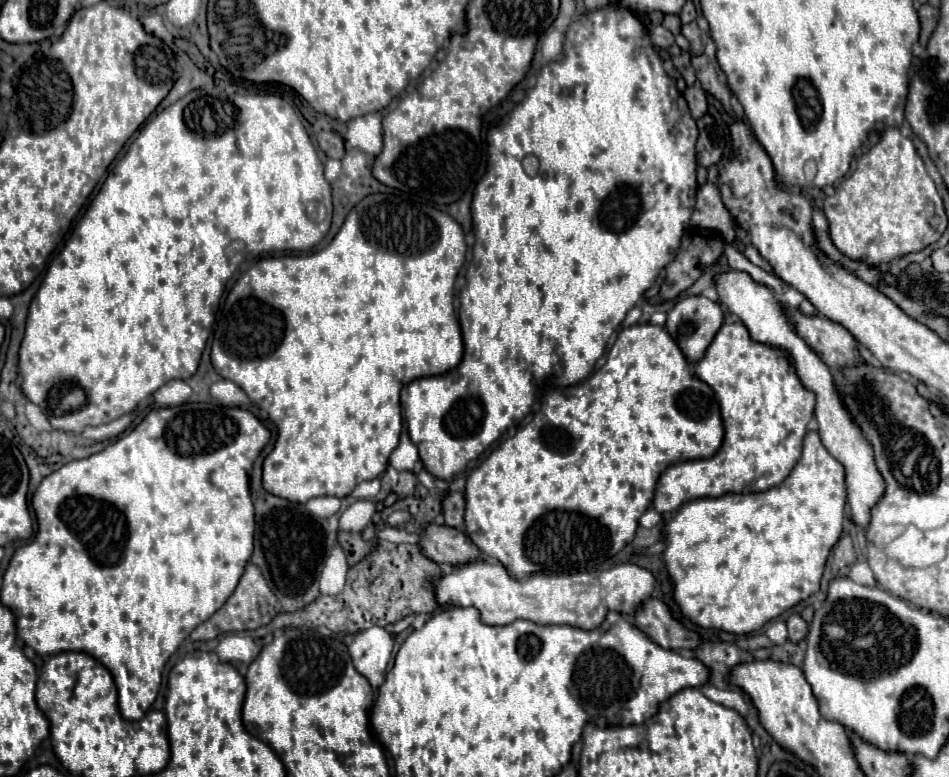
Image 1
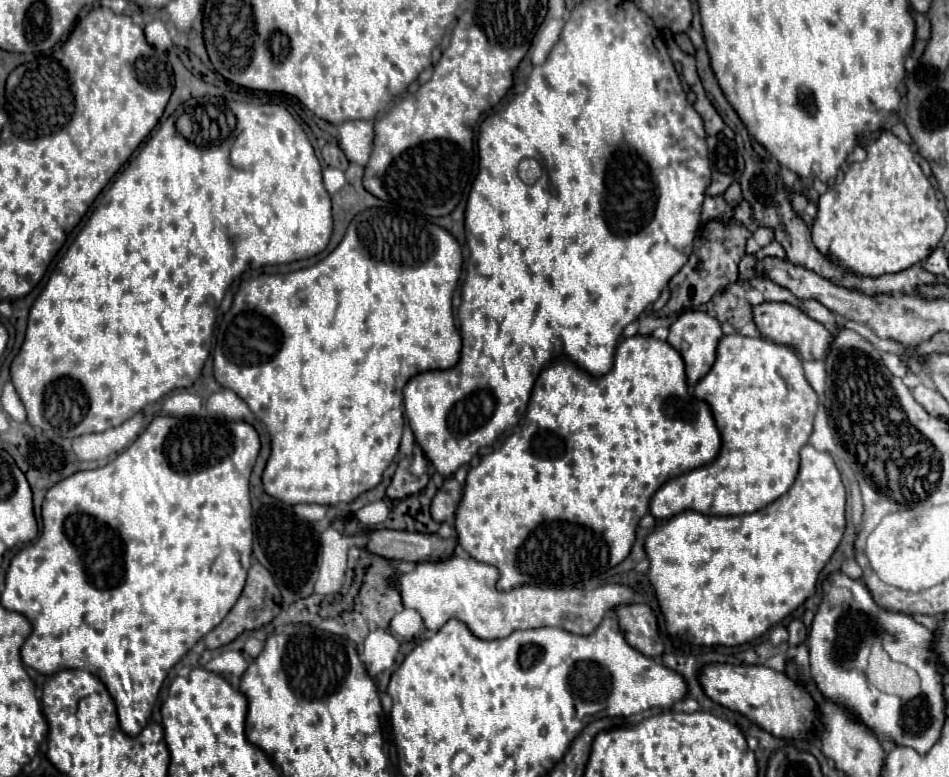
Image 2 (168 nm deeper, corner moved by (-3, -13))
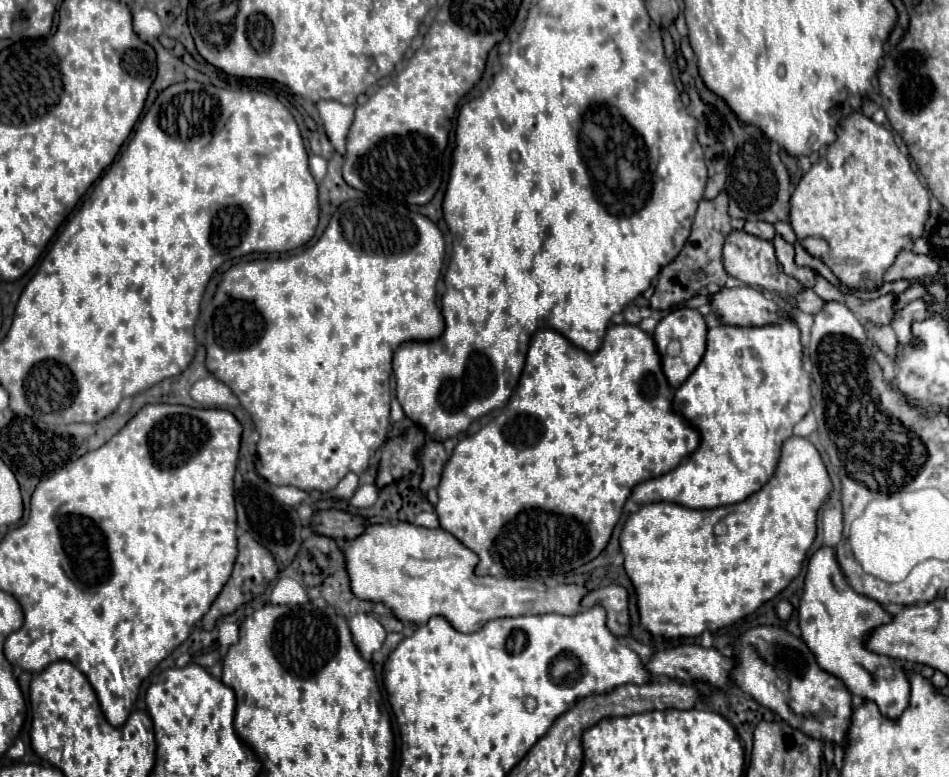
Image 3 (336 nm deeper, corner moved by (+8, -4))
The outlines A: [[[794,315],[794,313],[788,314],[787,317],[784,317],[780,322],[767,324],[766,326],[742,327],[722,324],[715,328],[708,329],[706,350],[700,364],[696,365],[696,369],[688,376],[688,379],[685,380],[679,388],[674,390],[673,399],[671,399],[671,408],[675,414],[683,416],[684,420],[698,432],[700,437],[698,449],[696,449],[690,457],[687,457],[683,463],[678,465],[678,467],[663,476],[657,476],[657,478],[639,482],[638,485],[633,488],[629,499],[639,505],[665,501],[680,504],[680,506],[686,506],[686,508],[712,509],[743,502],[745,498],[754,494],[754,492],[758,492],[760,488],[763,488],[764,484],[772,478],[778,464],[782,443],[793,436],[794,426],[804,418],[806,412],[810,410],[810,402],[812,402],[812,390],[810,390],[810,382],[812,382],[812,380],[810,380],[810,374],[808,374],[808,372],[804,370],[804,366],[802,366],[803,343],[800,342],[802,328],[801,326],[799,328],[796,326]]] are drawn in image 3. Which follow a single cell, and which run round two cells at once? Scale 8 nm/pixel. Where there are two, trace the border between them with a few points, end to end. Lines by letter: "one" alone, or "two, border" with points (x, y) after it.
A: one

